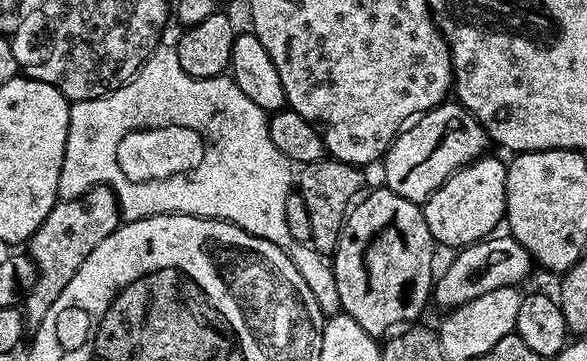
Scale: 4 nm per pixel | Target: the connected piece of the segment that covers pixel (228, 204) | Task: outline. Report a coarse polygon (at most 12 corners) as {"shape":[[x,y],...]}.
{"shape":[[161,44],[71,103],[58,195],[124,222],[192,214],[286,252],[325,316],[329,259],[294,240],[294,166],[231,77]]}

